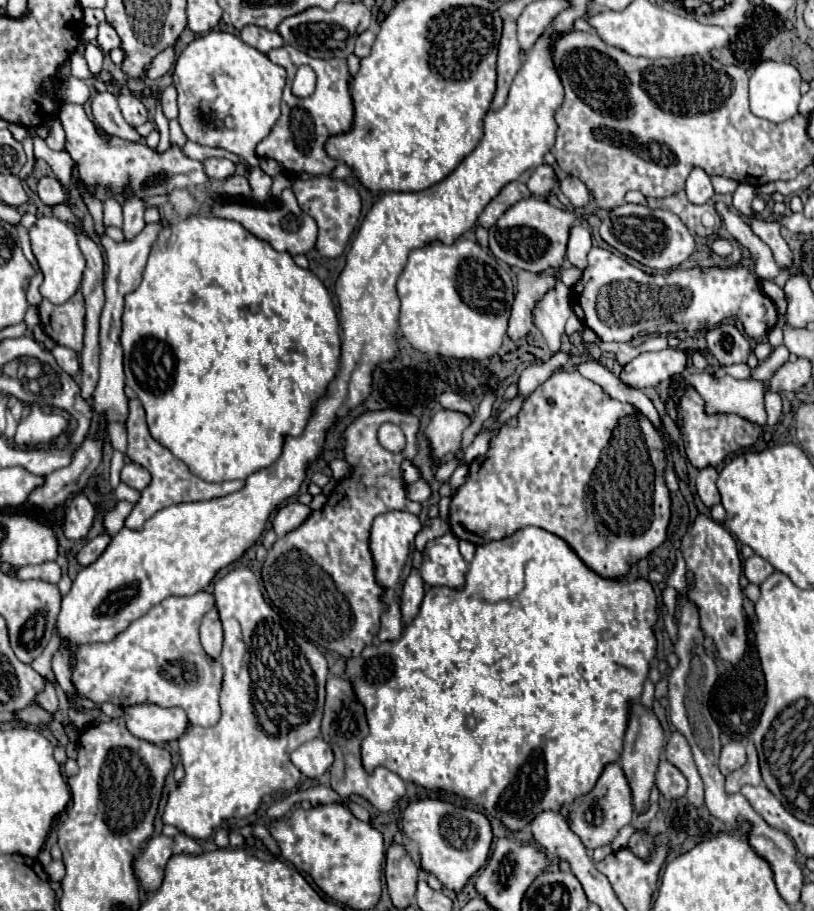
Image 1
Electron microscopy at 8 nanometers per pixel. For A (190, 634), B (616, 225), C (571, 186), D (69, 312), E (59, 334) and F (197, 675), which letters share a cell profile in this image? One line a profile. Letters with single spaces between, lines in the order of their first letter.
A F
B
C
D E

